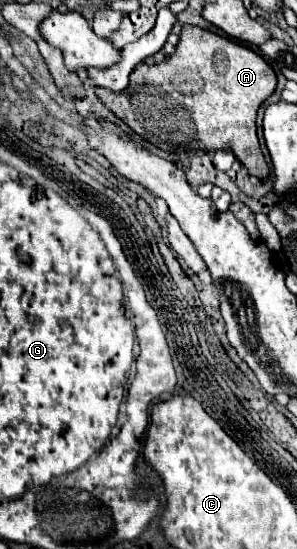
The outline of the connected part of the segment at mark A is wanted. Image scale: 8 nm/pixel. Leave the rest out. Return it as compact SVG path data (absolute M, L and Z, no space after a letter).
M186 24L174 54L158 64L138 64L126 92L112 94L96 88L100 102L132 132L160 150L232 150L256 178L268 176L256 136L256 112L274 92L276 74L266 60L242 44Z

